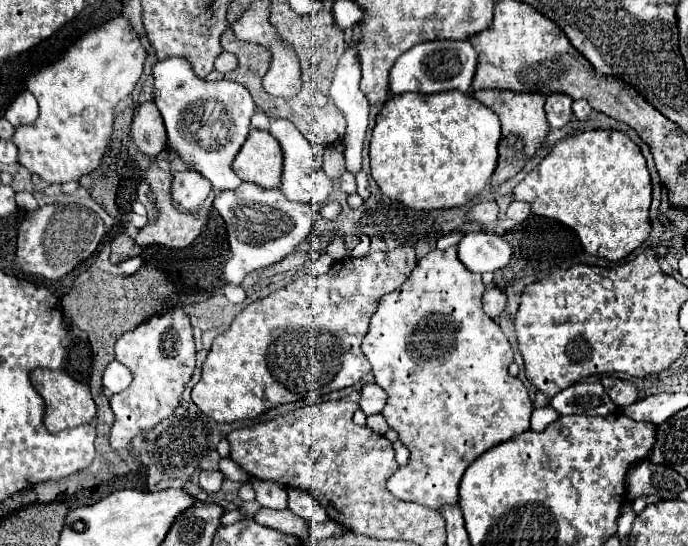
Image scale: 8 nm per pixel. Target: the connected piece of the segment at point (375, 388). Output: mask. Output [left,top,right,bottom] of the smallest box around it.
[359,383,387,415]

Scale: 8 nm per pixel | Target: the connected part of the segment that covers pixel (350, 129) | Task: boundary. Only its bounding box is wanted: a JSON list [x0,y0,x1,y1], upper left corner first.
[329,47,369,173]

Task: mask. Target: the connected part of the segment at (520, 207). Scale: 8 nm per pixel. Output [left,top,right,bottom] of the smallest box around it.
[507,201,530,223]

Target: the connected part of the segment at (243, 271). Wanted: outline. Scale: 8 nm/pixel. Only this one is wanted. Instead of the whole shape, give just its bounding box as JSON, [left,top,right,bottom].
[213,183,315,283]

